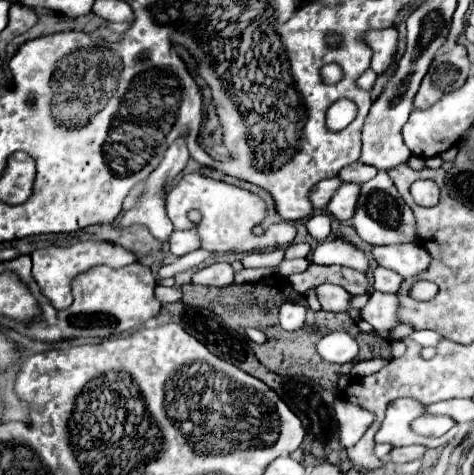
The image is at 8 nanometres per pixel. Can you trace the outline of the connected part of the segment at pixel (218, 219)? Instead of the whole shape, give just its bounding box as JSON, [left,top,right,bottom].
[166,174,296,252]

